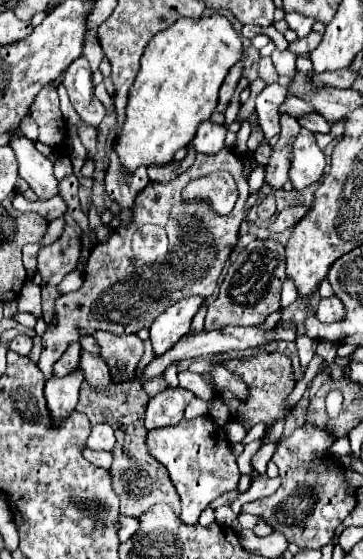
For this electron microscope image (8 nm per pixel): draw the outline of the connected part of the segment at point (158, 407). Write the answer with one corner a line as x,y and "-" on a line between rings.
166,388
164,392
156,394
148,402
148,410
144,416
144,426
146,430
154,428
164,428
178,424
184,418
184,408
192,400
194,394
190,394
184,388

